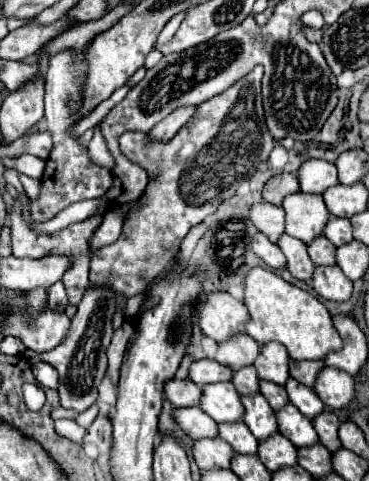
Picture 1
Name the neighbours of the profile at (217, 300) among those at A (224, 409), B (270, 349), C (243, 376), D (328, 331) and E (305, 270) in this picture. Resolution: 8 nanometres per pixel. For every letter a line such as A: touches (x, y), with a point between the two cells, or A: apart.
A: apart
B: apart
C: apart
D: touches (249, 319)
E: apart

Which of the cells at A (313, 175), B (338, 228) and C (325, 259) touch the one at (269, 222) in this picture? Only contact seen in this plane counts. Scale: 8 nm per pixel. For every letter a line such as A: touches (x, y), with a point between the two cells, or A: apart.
A: apart
B: apart
C: apart

